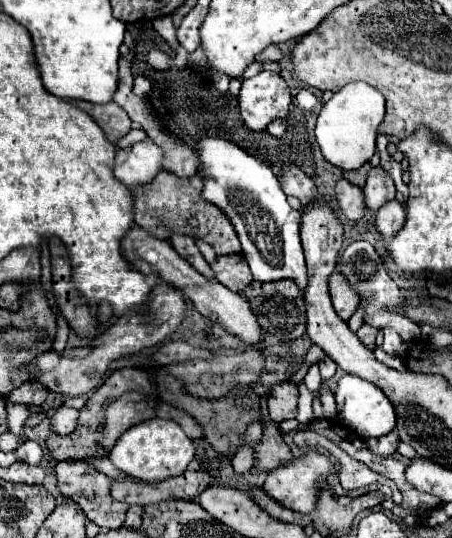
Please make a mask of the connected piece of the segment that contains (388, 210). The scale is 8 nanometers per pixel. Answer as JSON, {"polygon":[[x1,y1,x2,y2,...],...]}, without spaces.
{"polygon":[[392,200,390,204,384,204,378,212,376,212,376,222,374,222,374,228,384,236,384,238,392,238,404,224,404,218,406,218,406,212,404,208]]}

